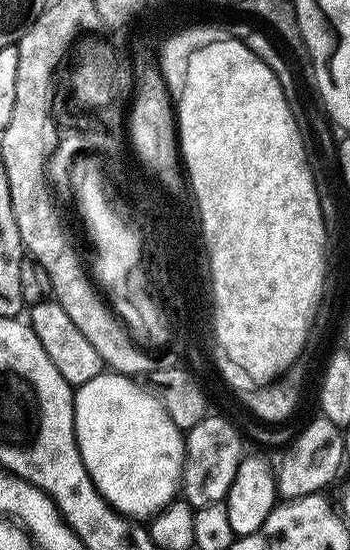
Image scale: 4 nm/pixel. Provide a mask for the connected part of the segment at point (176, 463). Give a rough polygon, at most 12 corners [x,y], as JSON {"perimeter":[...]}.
{"perimeter":[[131,376],[74,391],[90,480],[121,515],[179,494],[183,428]]}

